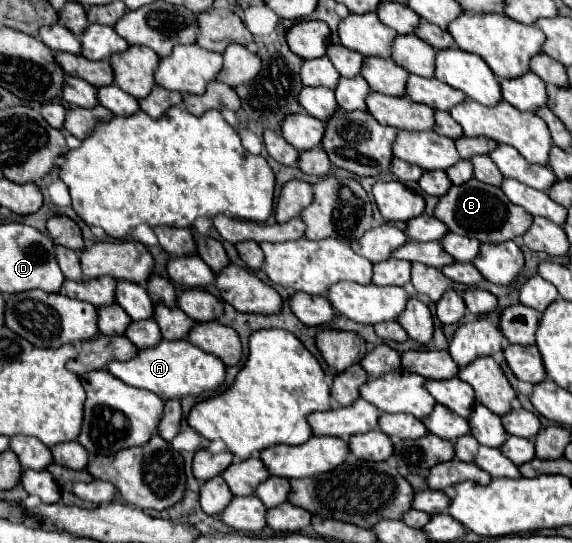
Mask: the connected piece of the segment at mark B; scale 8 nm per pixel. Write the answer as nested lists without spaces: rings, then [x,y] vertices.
[[[470,179],[468,183],[458,187],[454,185],[446,195],[442,195],[442,199],[434,209],[434,217],[440,219],[448,227],[448,231],[474,237],[480,243],[510,241],[514,237],[524,235],[532,223],[532,217],[522,207],[516,207],[514,203],[510,203],[500,187],[492,187],[476,179]]]

